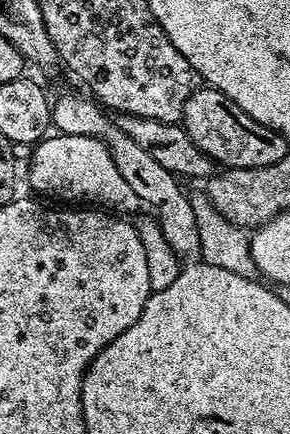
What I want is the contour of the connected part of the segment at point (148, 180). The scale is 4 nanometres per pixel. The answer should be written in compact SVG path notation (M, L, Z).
M65 92L58 100L54 99L51 104L51 124L62 136L90 136L99 138L109 147L111 158L115 162L115 170L123 174L123 182L135 190L135 194L141 199L142 205L157 208L156 219L185 220L192 222L195 218L195 210L191 210L191 202L187 192L181 189L182 181L174 176L171 170L166 170L143 146L138 146L123 130L119 130L116 119L111 118L110 113L105 111L94 99L88 95L80 96L77 92Z

